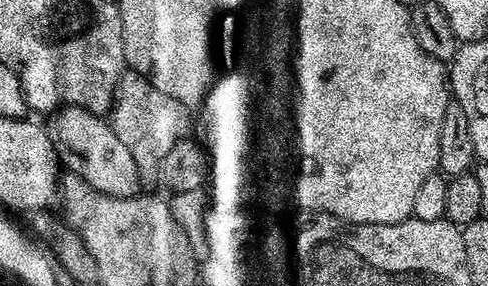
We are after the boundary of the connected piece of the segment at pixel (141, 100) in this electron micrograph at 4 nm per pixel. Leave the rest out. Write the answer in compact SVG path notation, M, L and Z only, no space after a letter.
M126 69L117 82L117 91L113 93L113 109L111 125L115 136L127 147L127 152L135 160L142 175L149 176L157 166L188 134L190 107L179 104L179 100L171 100L164 92L159 92L155 84L151 84L141 74Z

